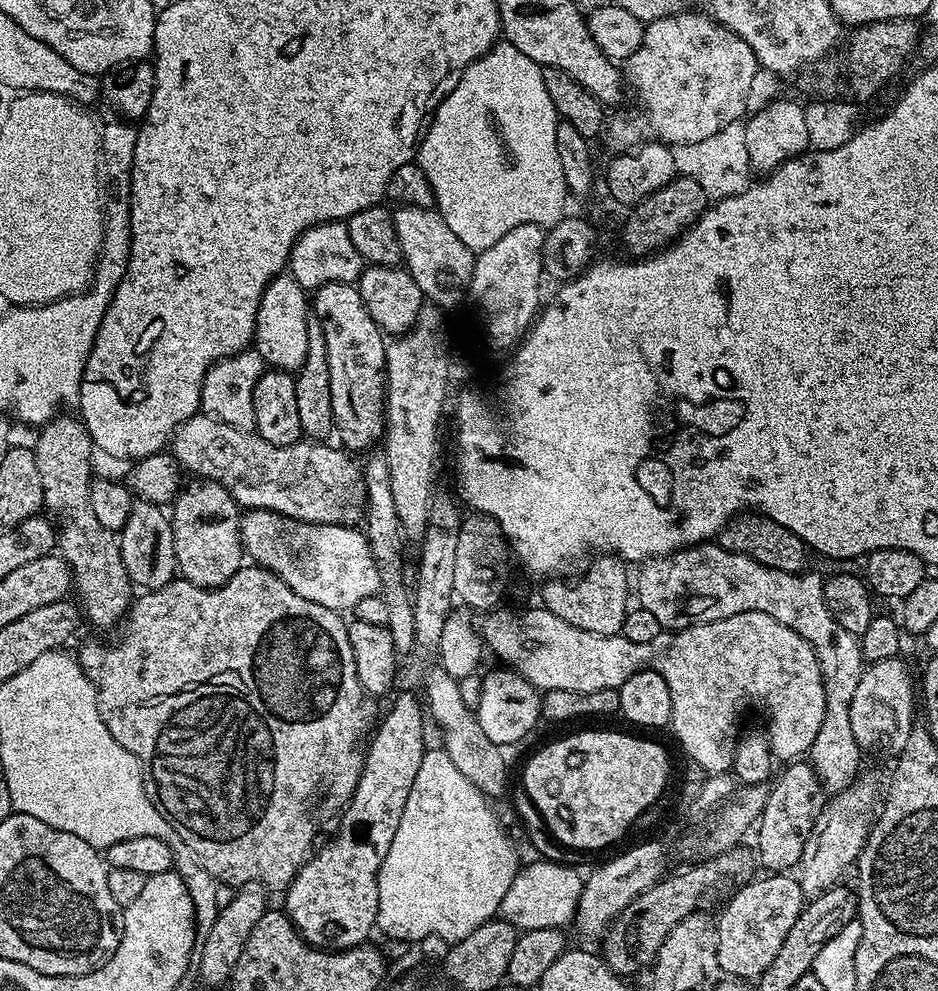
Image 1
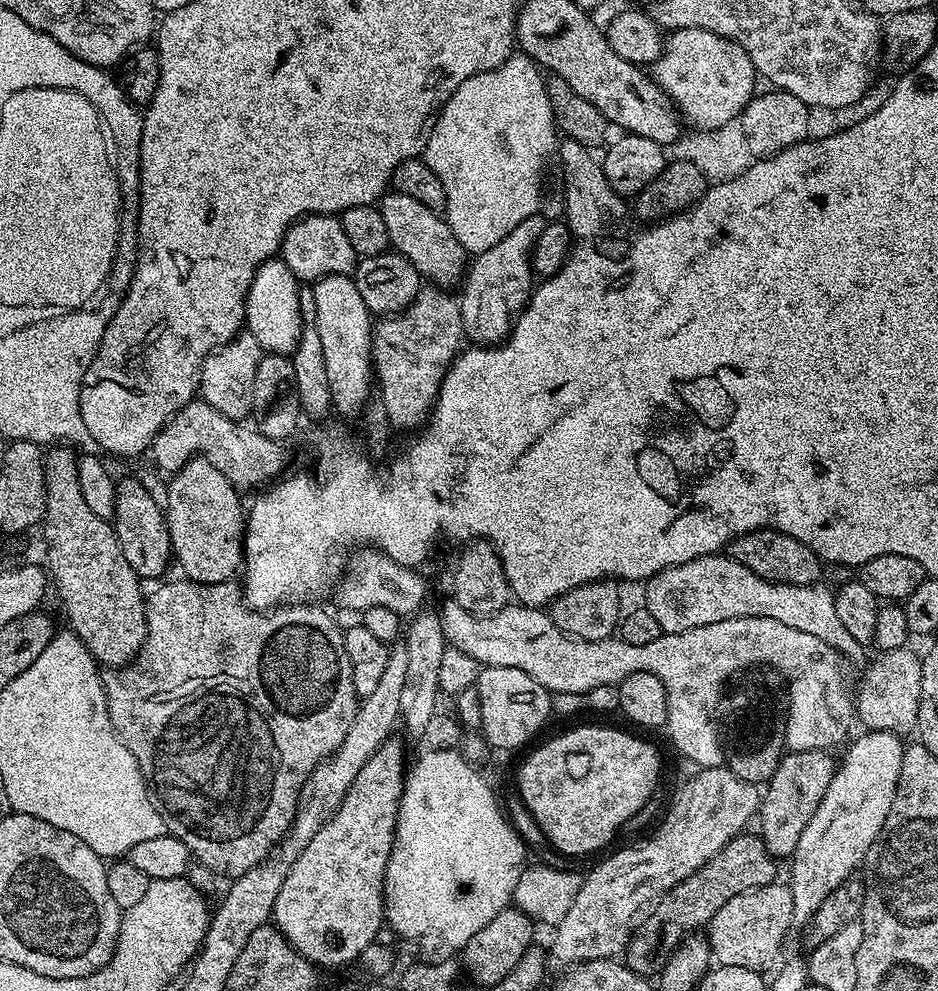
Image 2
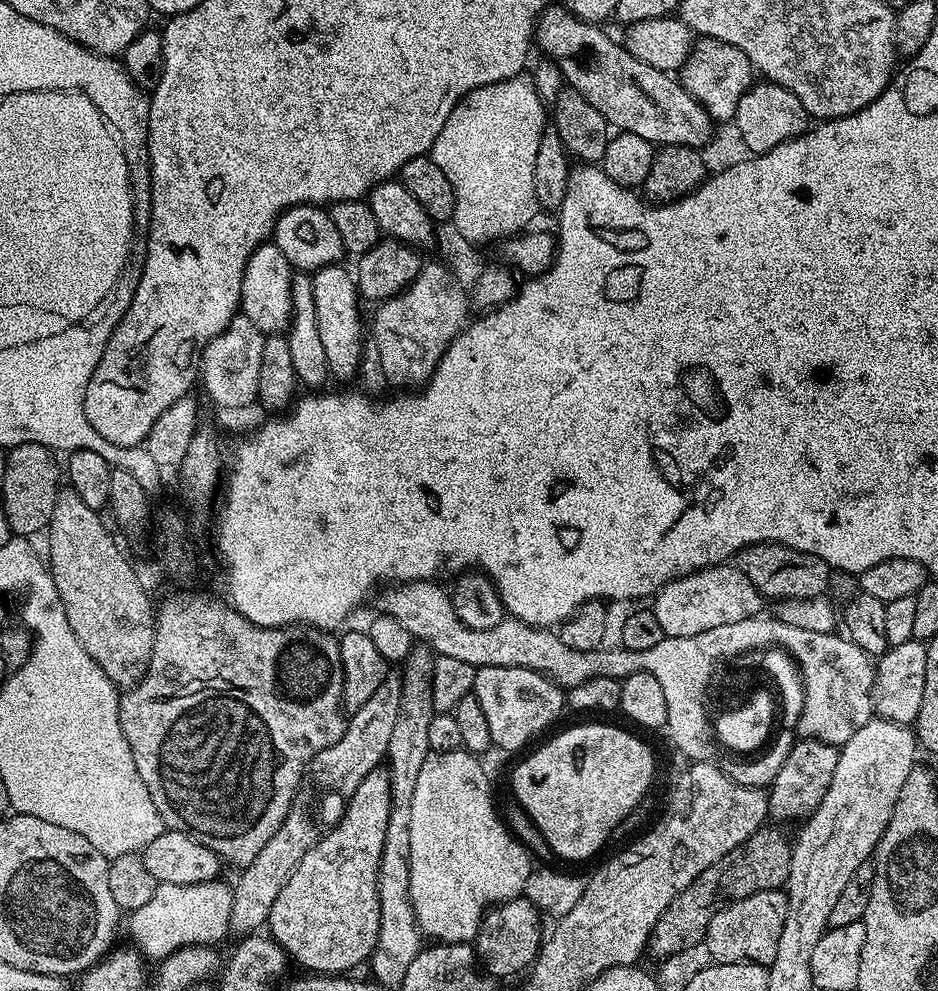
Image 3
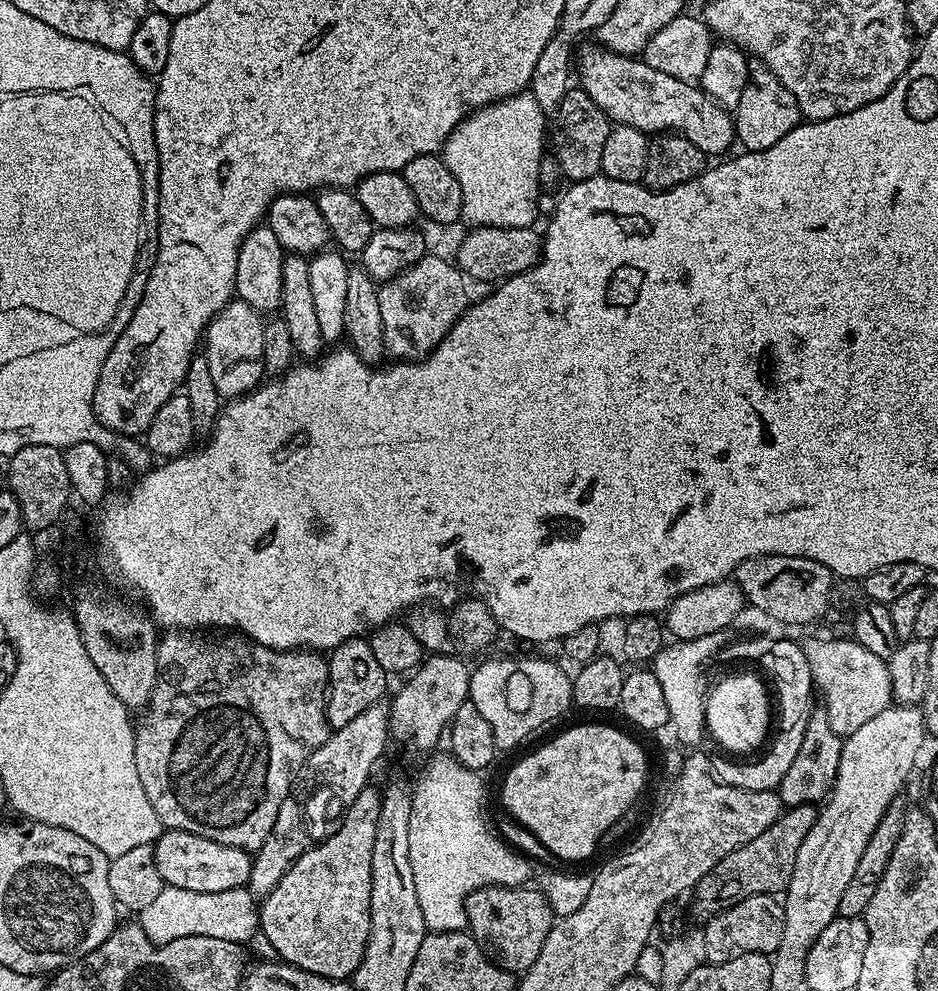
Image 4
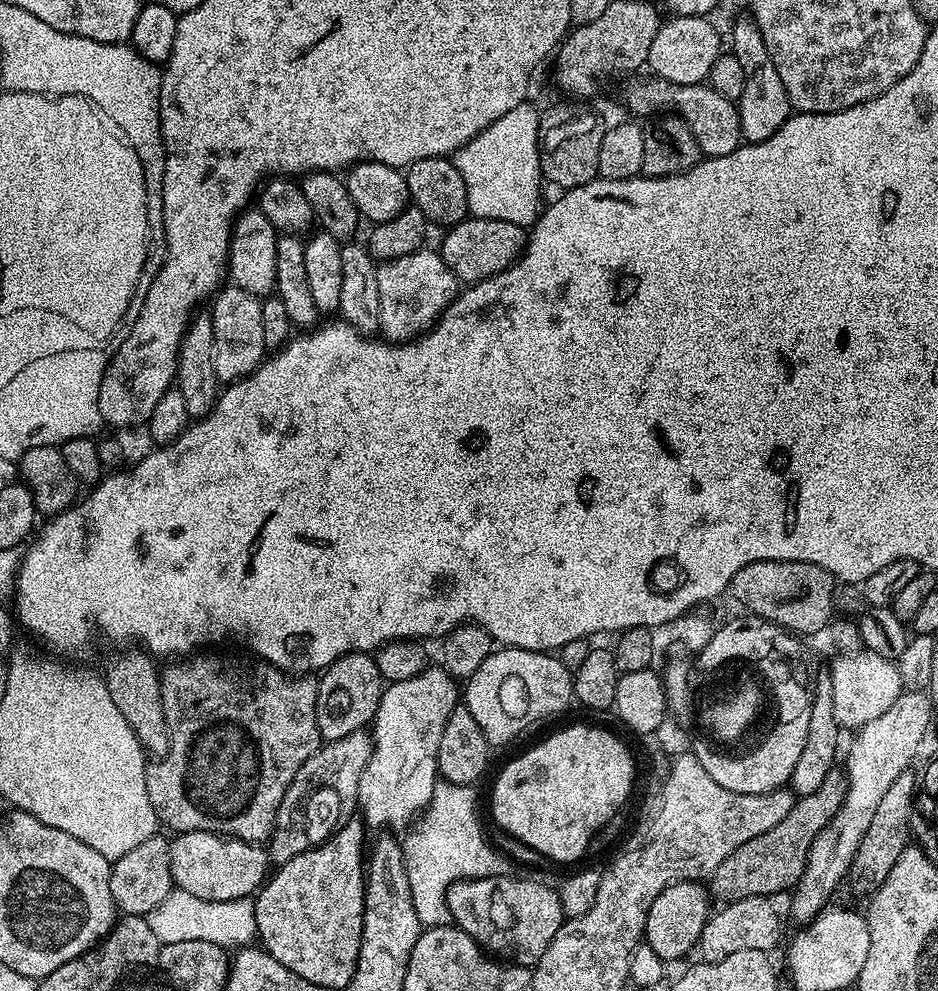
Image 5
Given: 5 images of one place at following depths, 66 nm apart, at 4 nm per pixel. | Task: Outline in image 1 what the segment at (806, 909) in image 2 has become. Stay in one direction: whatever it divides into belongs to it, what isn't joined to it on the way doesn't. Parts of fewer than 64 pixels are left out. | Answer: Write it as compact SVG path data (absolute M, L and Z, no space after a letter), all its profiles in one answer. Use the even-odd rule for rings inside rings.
M857 779L847 790L833 795L825 803L818 822L814 822L814 830L806 842L798 865L798 879L805 897L819 896L827 888L833 887L839 881L836 879L851 864L853 867L859 861L860 852L864 843L868 841L868 833L871 832L874 823L874 813L878 808L876 788L864 779Z

